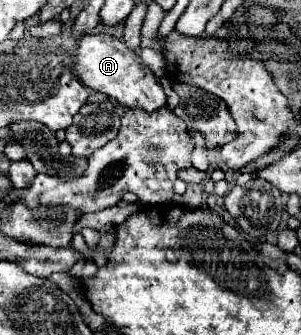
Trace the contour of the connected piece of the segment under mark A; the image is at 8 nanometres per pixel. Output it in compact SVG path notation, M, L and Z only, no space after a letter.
M88 34L80 38L76 76L86 88L114 98L120 106L140 108L144 112L154 112L160 106L166 106L166 94L158 84L154 72L140 62L140 56L134 50L130 50L122 40L110 35Z

